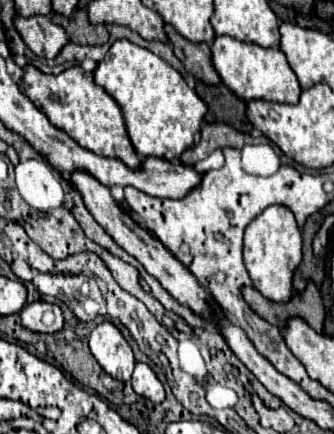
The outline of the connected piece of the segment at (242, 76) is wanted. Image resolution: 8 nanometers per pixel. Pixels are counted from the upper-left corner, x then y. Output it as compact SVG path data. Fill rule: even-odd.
M221 35L211 45L211 53L213 53L213 65L215 65L217 73L221 75L223 83L245 103L263 99L263 101L295 105L299 101L299 95L301 95L299 81L297 81L293 69L289 67L285 53L281 49L277 49L277 47L265 49L255 43L243 43L233 37Z

